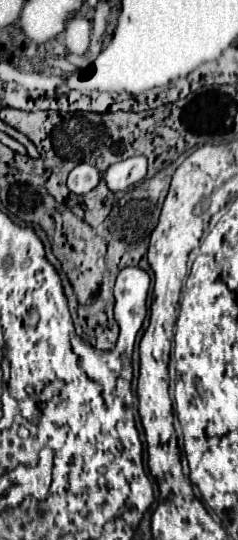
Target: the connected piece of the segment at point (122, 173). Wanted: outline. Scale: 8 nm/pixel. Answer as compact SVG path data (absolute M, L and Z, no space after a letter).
M130 157L111 165L105 172L105 182L113 191L124 191L146 177L146 157Z

